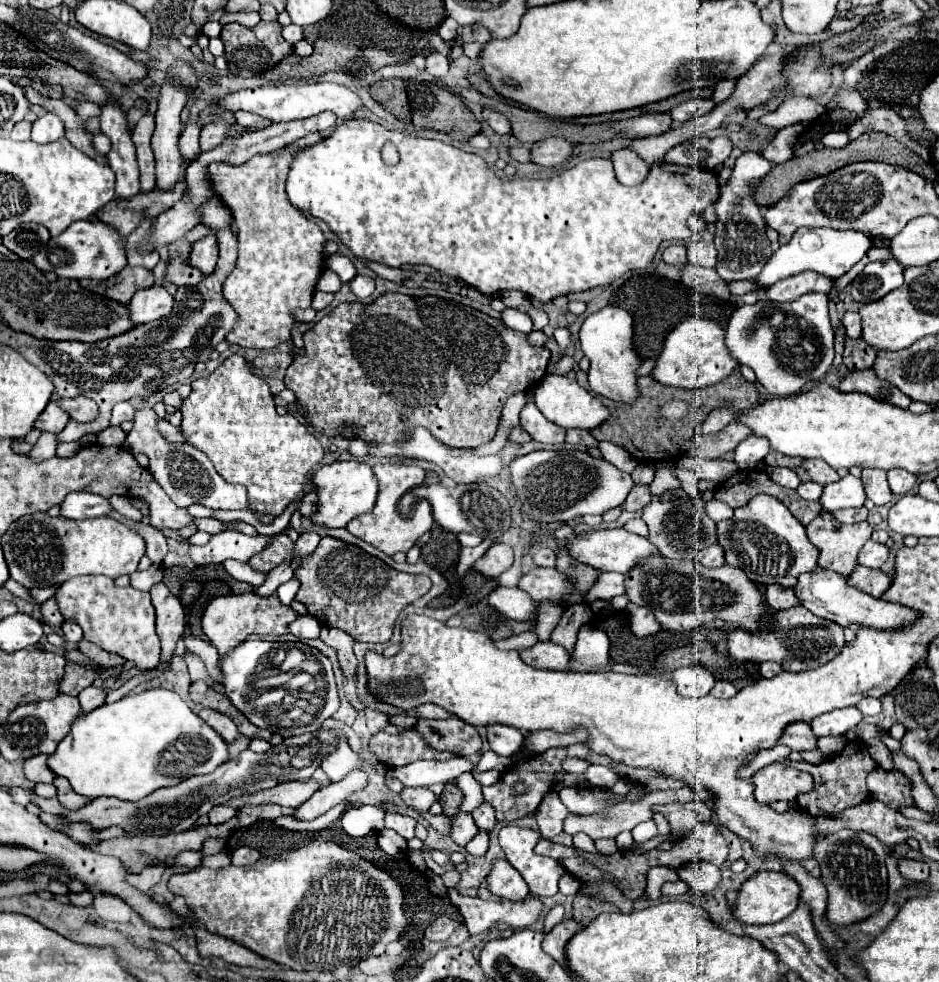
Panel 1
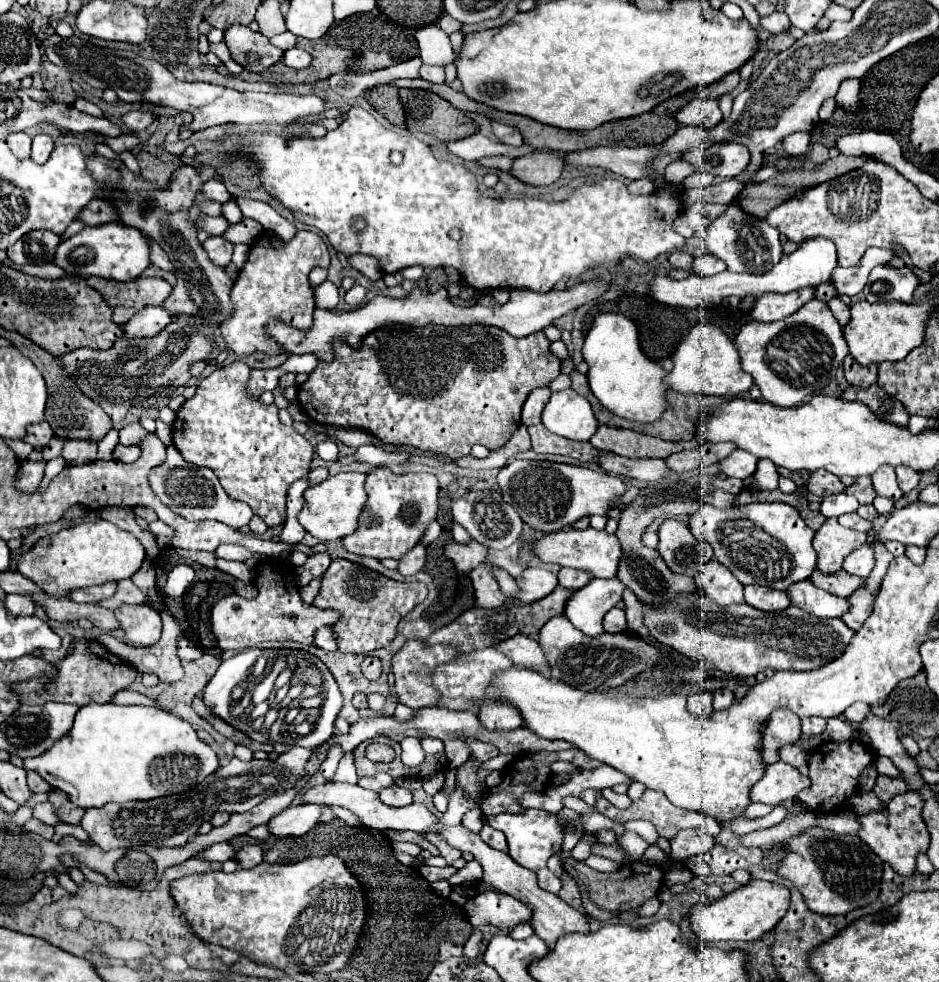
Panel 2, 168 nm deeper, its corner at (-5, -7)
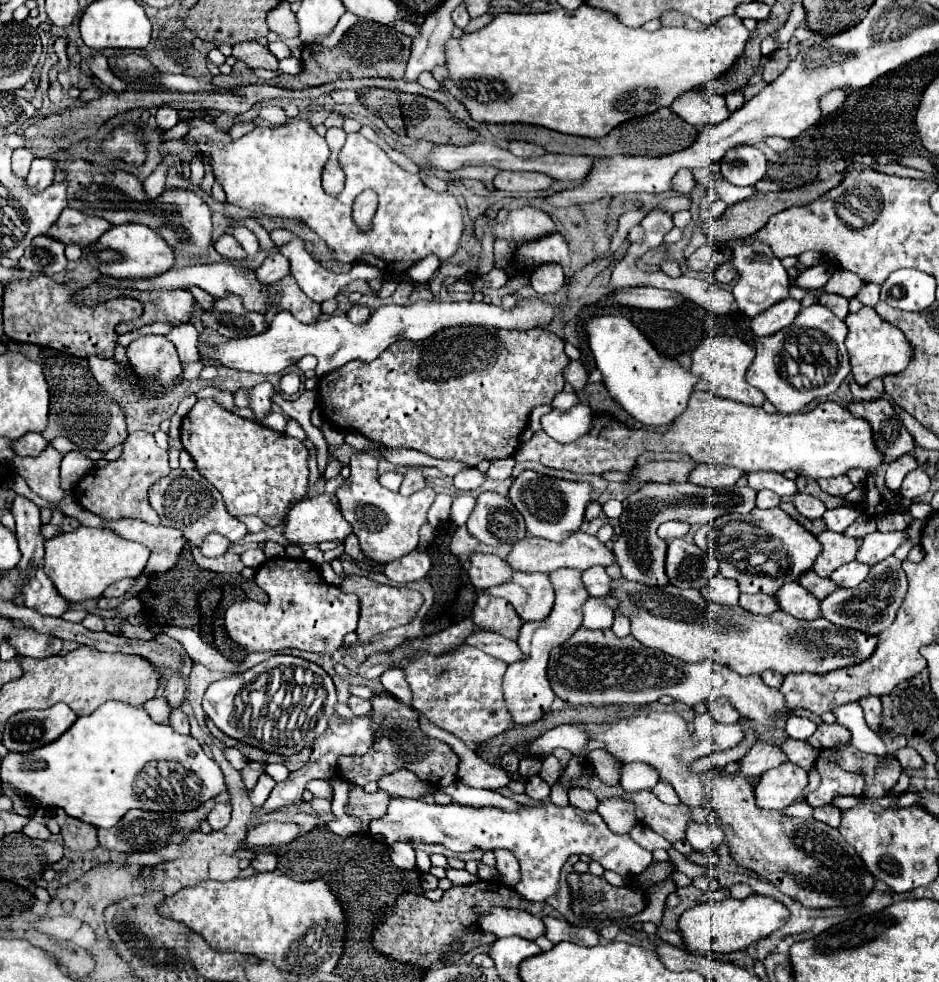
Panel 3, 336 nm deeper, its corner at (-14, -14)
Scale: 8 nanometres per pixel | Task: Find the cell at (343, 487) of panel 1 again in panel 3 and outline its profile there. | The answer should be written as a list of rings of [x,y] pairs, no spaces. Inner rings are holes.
[[[323,492],[315,498],[303,498],[287,514],[285,536],[295,544],[311,544],[313,546],[319,542],[343,542],[349,534],[353,534],[351,524],[347,524],[347,520],[343,518],[337,498],[327,492]]]

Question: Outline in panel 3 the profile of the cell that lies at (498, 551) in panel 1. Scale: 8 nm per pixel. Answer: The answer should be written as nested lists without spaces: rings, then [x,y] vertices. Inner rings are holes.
[[[479,592],[477,596],[475,608],[473,608],[473,620],[477,626],[487,628],[491,632],[499,632],[513,640],[519,636],[521,618],[513,610],[513,606],[507,604],[507,600],[491,596],[487,592]]]

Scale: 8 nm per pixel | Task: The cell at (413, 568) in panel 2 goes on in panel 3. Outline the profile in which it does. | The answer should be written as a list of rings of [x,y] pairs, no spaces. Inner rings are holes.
[[[413,550],[411,554],[407,554],[395,562],[389,562],[385,566],[385,576],[393,582],[409,584],[409,582],[425,578],[429,570],[431,570],[429,554],[423,550]]]

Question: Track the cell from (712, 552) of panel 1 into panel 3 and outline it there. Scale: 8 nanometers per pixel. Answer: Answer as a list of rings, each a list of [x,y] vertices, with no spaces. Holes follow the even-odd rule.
[[[719,572],[709,580],[705,588],[701,588],[701,594],[715,604],[725,604],[725,606],[735,606],[739,602],[739,584],[735,580],[721,576]]]

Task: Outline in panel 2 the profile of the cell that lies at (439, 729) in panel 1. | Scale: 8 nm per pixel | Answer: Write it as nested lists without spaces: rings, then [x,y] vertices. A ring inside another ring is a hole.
[[[468,739],[468,745],[470,745],[472,757],[476,757],[478,761],[490,761],[490,759],[494,759],[496,755],[500,755],[500,751],[498,751],[494,745],[482,743],[482,741],[478,741],[478,739]]]

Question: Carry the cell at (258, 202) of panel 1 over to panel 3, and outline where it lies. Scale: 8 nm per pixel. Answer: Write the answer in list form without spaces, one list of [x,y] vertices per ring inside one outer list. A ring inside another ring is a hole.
[[[287,274],[285,278],[281,278],[279,282],[267,284],[265,286],[267,292],[267,312],[265,316],[273,316],[275,312],[291,312],[297,320],[305,322],[305,324],[313,324],[315,320],[319,320],[323,316],[321,312],[321,304],[315,304],[309,296],[305,296],[301,292],[301,288],[297,286],[297,280]]]

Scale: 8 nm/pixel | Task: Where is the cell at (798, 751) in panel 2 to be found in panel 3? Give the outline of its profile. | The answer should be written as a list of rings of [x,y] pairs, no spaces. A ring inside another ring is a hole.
[[[755,744],[743,758],[739,770],[745,776],[757,776],[757,774],[763,774],[765,770],[771,770],[785,762],[787,762],[787,756],[783,754],[781,748],[777,748],[773,744]]]

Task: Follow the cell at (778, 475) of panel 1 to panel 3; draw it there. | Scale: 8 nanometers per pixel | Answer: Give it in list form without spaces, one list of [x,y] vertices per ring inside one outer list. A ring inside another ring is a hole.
[[[751,472],[747,474],[749,486],[759,492],[759,490],[773,490],[779,496],[793,496],[797,492],[795,480],[787,480],[783,474],[775,472]]]

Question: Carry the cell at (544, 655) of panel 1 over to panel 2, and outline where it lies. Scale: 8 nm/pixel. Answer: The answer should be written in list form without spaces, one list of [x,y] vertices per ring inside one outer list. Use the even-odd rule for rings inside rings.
[[[516,635],[516,637],[510,637],[510,639],[496,643],[494,649],[504,653],[508,659],[512,659],[514,665],[534,669],[534,671],[542,673],[544,677],[550,677],[550,667],[548,667],[546,655],[544,655],[542,647],[538,645],[538,641],[532,637]]]

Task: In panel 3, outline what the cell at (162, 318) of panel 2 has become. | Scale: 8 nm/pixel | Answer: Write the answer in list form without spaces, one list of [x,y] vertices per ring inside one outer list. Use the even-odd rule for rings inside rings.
[[[147,334],[127,346],[127,358],[137,376],[145,382],[145,392],[159,396],[167,384],[181,376],[181,362],[167,336]]]

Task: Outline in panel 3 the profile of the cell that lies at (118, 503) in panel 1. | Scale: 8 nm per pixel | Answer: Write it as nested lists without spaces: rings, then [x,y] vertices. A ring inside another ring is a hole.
[[[115,520],[107,522],[107,528],[127,540],[143,542],[151,550],[151,558],[145,568],[147,574],[167,572],[177,562],[183,546],[187,544],[179,530],[167,526],[153,526],[143,520]]]

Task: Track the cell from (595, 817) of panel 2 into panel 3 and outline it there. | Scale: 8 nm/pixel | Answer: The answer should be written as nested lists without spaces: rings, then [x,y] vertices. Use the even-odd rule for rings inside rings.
[[[637,825],[629,832],[629,835],[635,842],[651,852],[656,849],[668,850],[673,846],[647,826]]]

